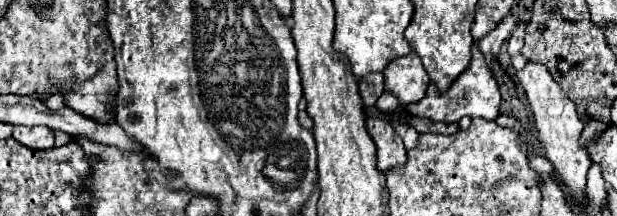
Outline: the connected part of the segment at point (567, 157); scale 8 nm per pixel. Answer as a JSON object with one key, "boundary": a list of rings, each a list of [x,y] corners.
{"boundary":[[[527,62],[525,68],[517,72],[517,76],[527,92],[527,98],[529,98],[533,116],[535,116],[535,124],[537,124],[541,142],[545,146],[545,158],[553,164],[555,176],[579,200],[581,194],[585,192],[585,176],[591,166],[591,158],[589,158],[587,150],[583,150],[583,146],[579,144],[583,124],[575,112],[575,104],[567,98],[567,94],[559,88],[559,84],[551,78],[551,74],[547,72],[547,68],[543,64]]]}

